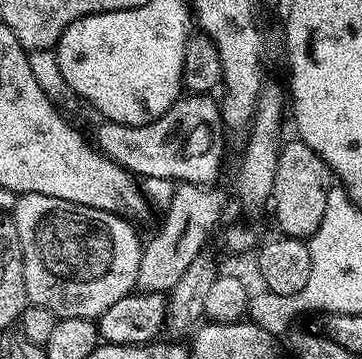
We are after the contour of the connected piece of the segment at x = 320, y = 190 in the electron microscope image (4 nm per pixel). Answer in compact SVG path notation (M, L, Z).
M293 140L284 142L280 147L278 168L274 172L274 188L271 201L276 202L276 222L280 225L279 233L286 238L311 239L322 224L322 215L326 212L328 194L334 188L332 169L310 148L310 144Z

